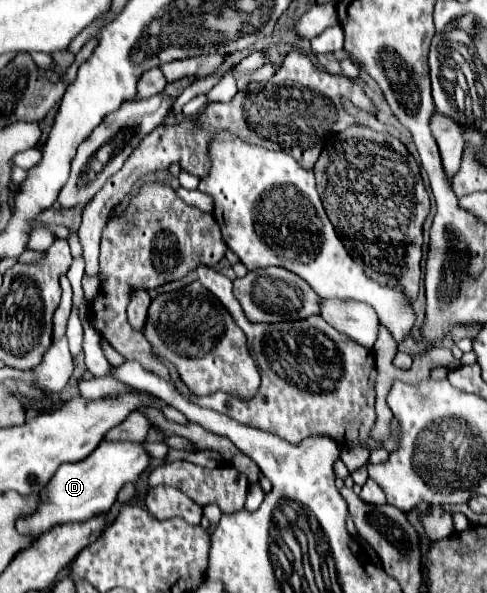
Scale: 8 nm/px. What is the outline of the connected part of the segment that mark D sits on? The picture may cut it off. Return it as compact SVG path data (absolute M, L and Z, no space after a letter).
M103 441L87 459L59 467L59 471L53 475L49 485L41 491L43 501L39 509L29 517L19 519L17 523L19 531L41 535L59 523L87 521L93 515L109 513L123 485L135 483L149 469L149 463L151 463L151 455L141 443Z

